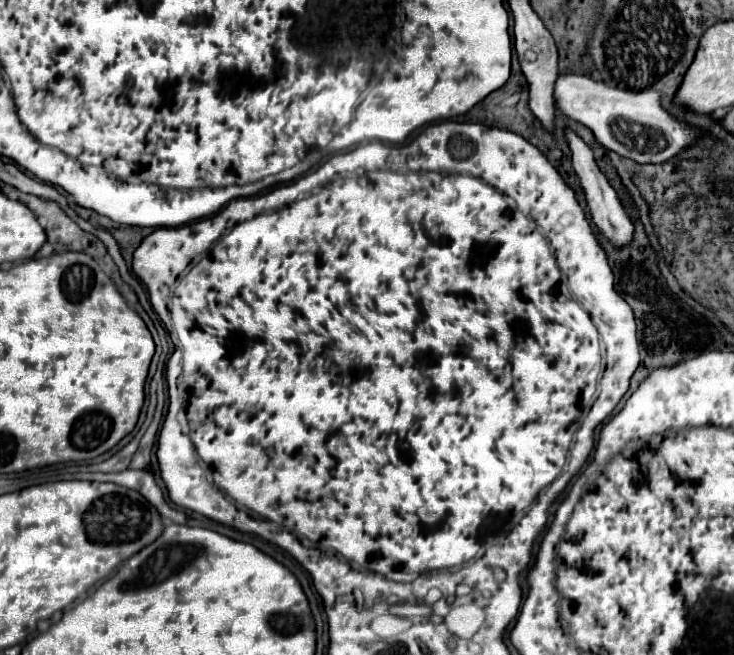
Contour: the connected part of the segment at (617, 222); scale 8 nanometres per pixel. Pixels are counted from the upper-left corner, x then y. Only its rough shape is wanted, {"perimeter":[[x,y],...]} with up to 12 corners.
{"perimeter":[[569,127],[565,139],[597,229],[627,245],[633,223],[599,171],[589,145]]}

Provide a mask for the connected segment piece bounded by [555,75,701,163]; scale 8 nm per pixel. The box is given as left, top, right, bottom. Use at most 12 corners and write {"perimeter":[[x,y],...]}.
{"perimeter":[[559,75],[557,109],[605,149],[669,161],[701,137],[659,93]]}

